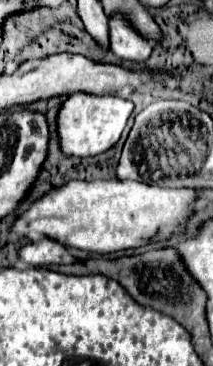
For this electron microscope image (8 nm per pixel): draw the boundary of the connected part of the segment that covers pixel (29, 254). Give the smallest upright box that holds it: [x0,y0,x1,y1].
[18,239,76,267]

